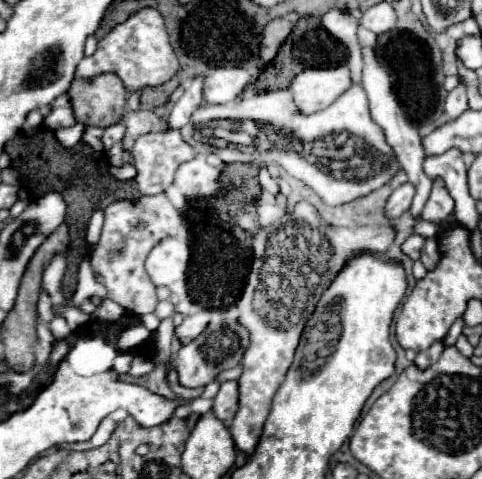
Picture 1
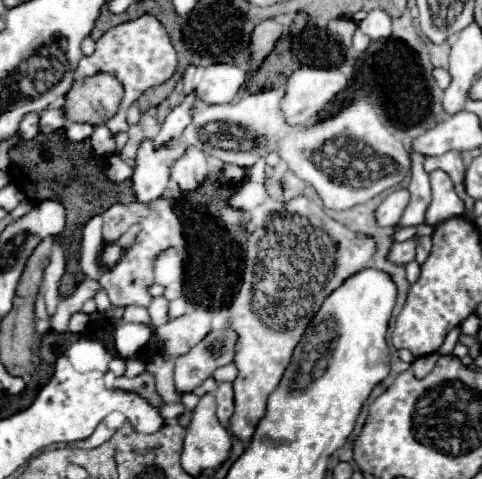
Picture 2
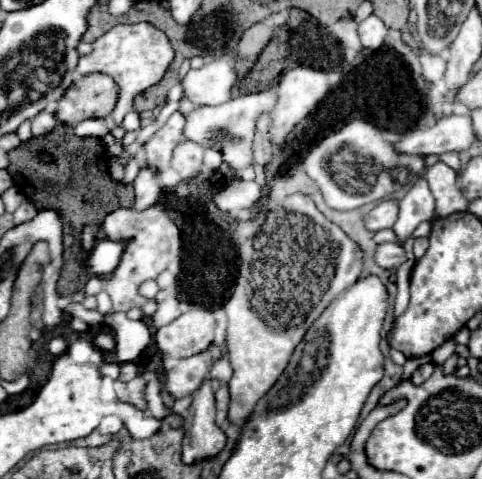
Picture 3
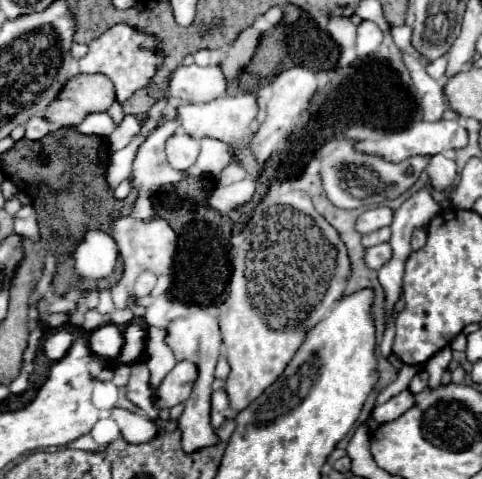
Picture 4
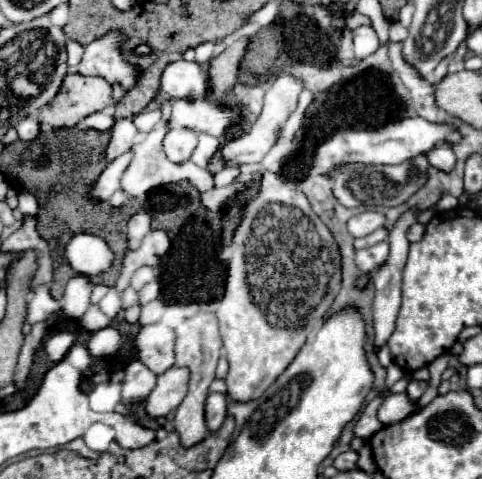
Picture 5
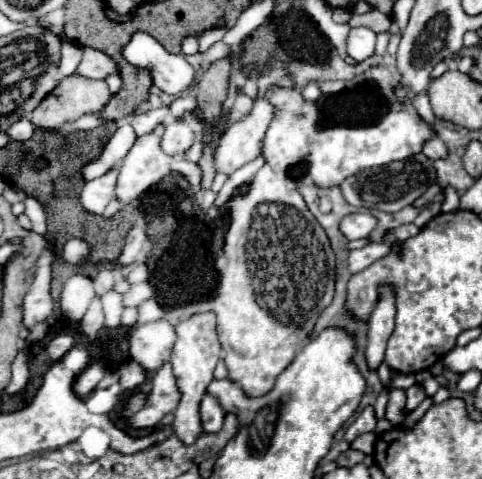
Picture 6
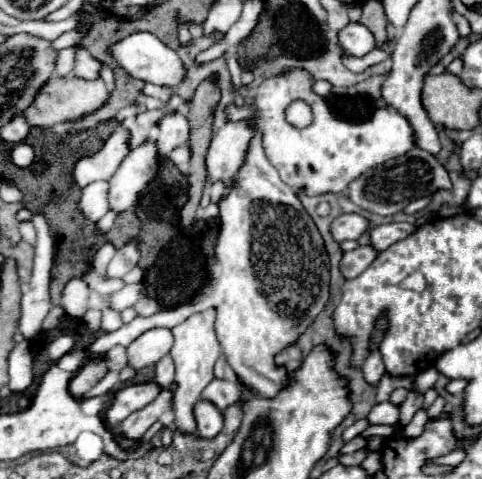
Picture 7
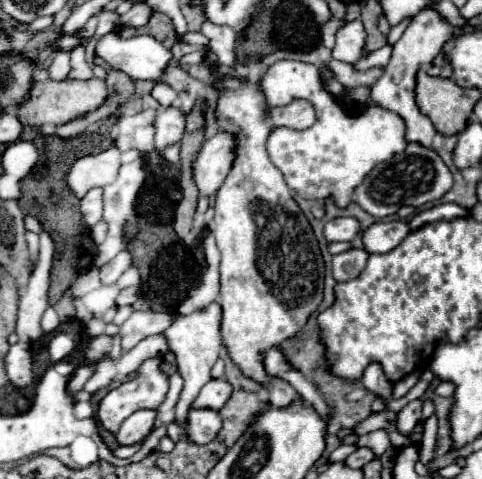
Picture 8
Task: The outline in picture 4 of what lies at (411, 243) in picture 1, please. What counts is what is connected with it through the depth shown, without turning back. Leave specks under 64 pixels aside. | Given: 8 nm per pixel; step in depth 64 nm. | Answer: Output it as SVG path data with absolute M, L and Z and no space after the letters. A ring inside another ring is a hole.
M378 244L366 250L366 264L374 270L380 270L388 260L392 258L392 246L390 244Z

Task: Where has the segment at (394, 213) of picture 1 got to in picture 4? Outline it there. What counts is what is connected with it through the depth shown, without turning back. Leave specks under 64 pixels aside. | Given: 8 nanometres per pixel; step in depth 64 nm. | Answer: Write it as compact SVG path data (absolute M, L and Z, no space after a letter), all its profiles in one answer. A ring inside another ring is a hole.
M378 206L378 208L372 208L372 210L366 210L358 222L356 222L356 230L360 234L370 234L374 230L380 230L384 226L390 226L392 224L392 216L394 216L394 210L388 208L388 206Z

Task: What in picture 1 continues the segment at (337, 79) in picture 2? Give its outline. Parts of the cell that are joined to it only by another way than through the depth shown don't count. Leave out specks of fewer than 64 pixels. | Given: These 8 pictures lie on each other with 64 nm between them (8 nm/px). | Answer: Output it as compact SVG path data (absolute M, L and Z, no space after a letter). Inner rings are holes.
M348 66L336 68L308 68L300 72L290 90L296 104L306 112L318 112L334 104L352 86L352 76Z

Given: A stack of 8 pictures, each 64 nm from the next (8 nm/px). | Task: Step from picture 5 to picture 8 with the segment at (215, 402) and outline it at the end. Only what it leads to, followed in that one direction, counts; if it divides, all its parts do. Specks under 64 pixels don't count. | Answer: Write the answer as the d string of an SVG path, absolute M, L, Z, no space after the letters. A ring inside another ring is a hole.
M192 408L188 414L188 438L196 444L208 444L212 442L220 428L222 428L222 420L220 414L212 408Z

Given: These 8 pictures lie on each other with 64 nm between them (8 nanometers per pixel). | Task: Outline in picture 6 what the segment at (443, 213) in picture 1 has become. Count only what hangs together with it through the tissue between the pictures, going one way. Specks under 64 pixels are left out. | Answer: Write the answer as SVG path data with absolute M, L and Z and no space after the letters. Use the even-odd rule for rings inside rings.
M434 136L432 140L428 140L422 152L424 152L430 160L446 160L446 158L448 158L448 148L446 148L446 144L444 144L438 136Z

